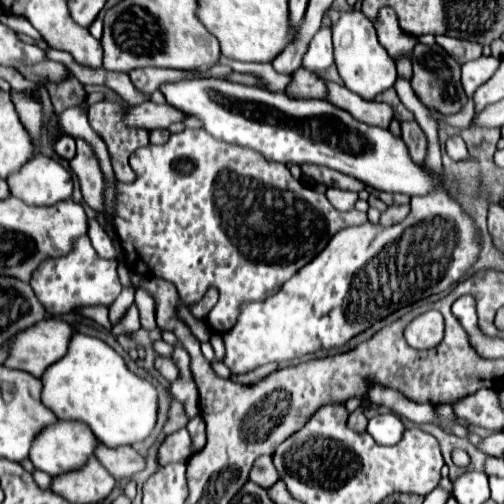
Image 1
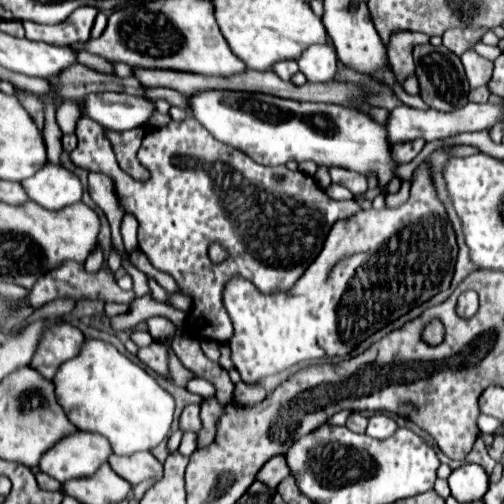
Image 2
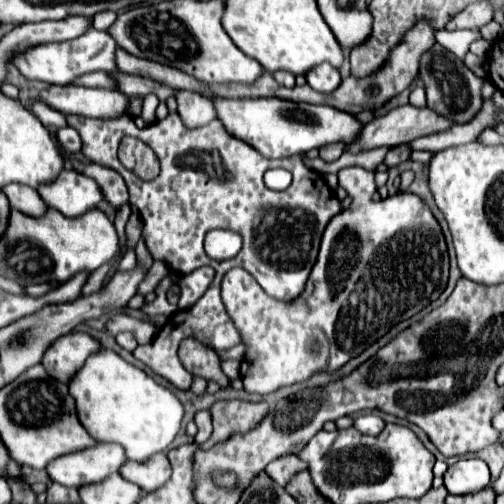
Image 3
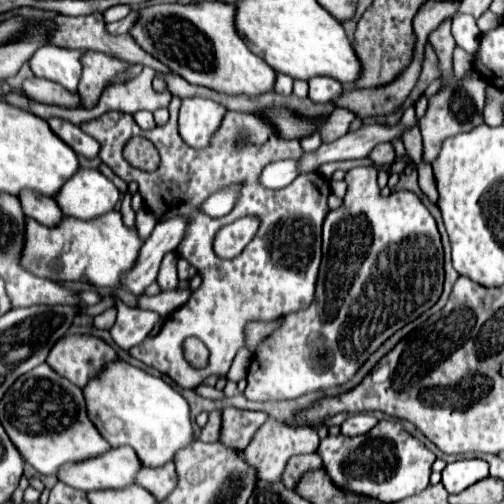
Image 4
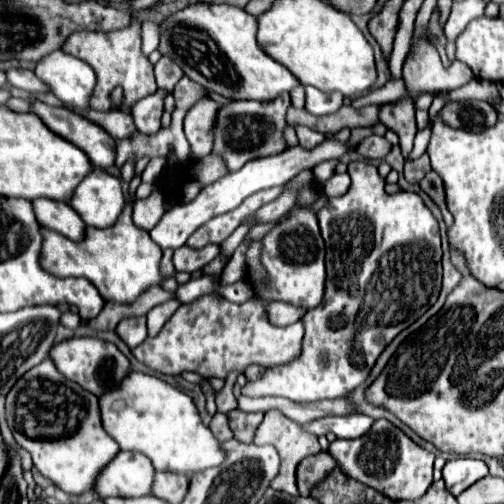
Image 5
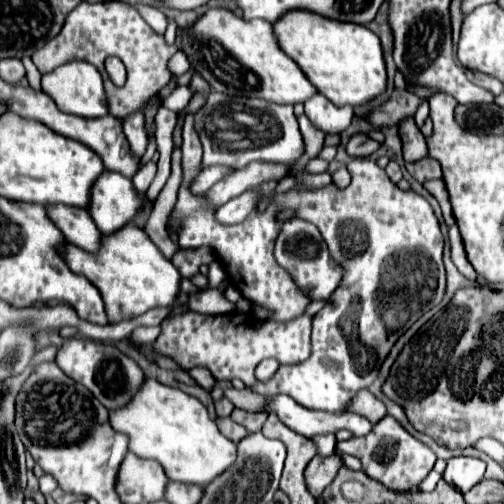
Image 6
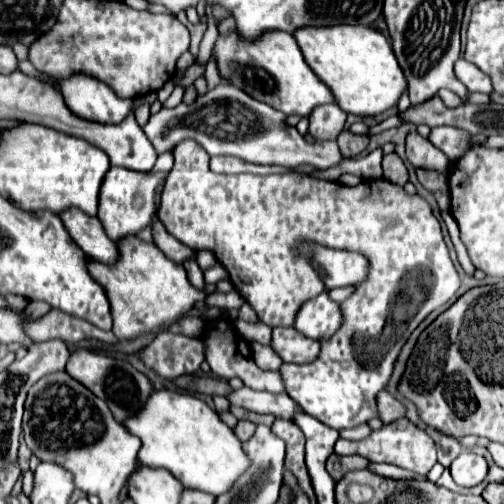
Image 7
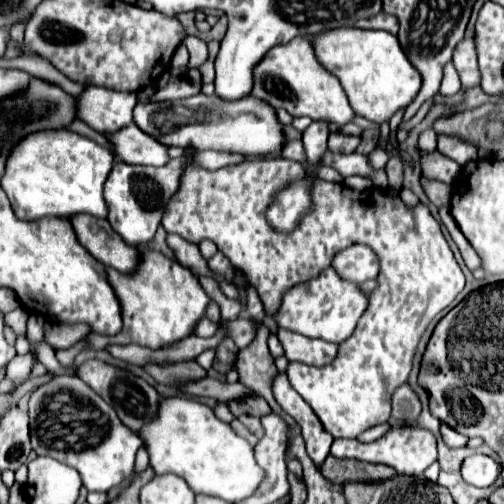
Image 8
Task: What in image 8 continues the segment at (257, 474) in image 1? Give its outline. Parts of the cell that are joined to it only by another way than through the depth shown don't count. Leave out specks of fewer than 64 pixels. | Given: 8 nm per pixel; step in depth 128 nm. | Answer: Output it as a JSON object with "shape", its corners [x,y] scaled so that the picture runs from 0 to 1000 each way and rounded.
{"shape":[[[659,901],[635,925],[635,937],[663,960],[679,960],[687,952],[766,952],[786,940],[782,929],[762,925],[762,921],[730,921],[714,913],[675,913]]]}

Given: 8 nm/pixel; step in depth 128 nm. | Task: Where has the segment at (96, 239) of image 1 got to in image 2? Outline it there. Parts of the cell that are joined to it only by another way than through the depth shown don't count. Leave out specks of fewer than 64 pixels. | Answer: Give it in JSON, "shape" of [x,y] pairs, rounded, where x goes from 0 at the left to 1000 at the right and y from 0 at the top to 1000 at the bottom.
{"shape":[[[198,488],[198,492],[190,492],[190,500],[183,500],[183,508],[175,508],[171,536],[179,542],[192,540],[202,528],[202,516],[206,516],[206,500],[202,500],[202,488]]]}

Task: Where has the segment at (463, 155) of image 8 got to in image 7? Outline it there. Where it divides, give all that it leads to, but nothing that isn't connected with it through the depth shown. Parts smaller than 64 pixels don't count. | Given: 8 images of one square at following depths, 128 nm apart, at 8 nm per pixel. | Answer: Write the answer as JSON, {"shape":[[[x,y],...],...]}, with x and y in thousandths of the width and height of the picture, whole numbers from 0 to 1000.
{"shape":[[[865,250],[853,258],[849,278],[873,294],[893,317],[905,317],[917,310],[933,286],[933,266],[897,250]]]}

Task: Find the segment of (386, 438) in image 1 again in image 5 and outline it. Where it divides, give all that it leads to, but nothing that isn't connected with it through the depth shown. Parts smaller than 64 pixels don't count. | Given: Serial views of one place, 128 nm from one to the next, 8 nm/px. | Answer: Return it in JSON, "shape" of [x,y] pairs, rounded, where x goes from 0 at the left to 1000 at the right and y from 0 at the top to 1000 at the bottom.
{"shape":[[[702,821],[702,825],[643,825],[643,829],[603,841],[603,849],[627,865],[663,857],[671,869],[710,869],[726,861],[738,841],[742,833],[734,825]]]}

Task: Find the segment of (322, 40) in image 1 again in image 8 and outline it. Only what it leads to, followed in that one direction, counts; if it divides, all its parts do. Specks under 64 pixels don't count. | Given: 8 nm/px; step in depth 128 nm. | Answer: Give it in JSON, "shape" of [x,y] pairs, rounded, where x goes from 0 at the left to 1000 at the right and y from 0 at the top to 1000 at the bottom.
{"shape":[[[619,242],[611,258],[603,258],[603,298],[611,310],[611,321],[619,329],[635,325],[639,306],[651,298],[647,282],[655,270],[655,246],[651,242]]]}

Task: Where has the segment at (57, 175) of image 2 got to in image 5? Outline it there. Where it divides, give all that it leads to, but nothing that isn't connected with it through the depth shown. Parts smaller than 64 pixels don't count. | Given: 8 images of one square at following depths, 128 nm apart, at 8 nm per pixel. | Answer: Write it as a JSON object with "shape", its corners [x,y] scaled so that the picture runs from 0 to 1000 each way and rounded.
{"shape":[[[183,333],[183,341],[175,341],[175,349],[151,369],[135,405],[175,448],[214,452],[246,413],[242,365],[210,337]]]}

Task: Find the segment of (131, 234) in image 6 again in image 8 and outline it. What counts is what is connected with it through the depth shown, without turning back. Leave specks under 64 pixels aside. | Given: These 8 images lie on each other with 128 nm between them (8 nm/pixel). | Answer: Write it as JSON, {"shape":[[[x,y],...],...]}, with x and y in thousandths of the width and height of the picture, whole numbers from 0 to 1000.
{"shape":[[[290,496],[282,508],[286,524],[278,524],[278,540],[238,544],[234,536],[214,532],[214,556],[222,556],[230,587],[238,587],[238,611],[246,611],[246,651],[230,667],[198,667],[190,659],[175,663],[187,694],[254,679],[310,694],[385,663],[389,639],[405,627],[417,591],[373,532],[310,496]]]}

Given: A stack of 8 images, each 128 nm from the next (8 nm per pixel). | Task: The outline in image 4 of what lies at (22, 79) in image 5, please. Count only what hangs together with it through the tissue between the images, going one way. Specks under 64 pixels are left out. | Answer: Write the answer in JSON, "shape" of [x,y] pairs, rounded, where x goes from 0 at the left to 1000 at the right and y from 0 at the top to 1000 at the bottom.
{"shape":[[[60,155],[48,163],[48,187],[79,206],[111,206],[127,214],[155,214],[159,190],[151,183],[127,183],[119,167],[87,159],[87,155]]]}

